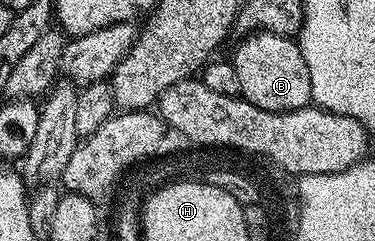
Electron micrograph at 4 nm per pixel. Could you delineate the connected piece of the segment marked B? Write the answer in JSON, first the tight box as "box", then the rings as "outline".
{"box":[231,31,313,113],"outline":[[[253,31],[246,37],[249,38],[231,54],[235,75],[239,75],[241,97],[263,111],[291,113],[296,109],[306,108],[313,100],[311,95],[311,71],[307,71],[307,63],[301,54],[300,44],[294,38],[284,37],[278,33]]]}

